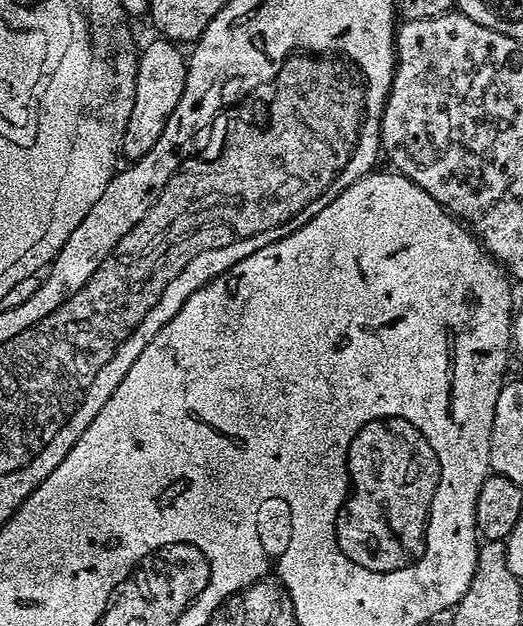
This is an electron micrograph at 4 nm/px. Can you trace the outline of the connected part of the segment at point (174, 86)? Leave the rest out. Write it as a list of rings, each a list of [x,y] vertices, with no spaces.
[[[155,37],[138,54],[137,82],[134,85],[132,112],[126,121],[125,133],[122,135],[120,152],[128,162],[135,162],[149,153],[157,138],[165,129],[165,121],[172,115],[173,109],[184,92],[187,76],[186,56],[176,44],[162,37]]]

